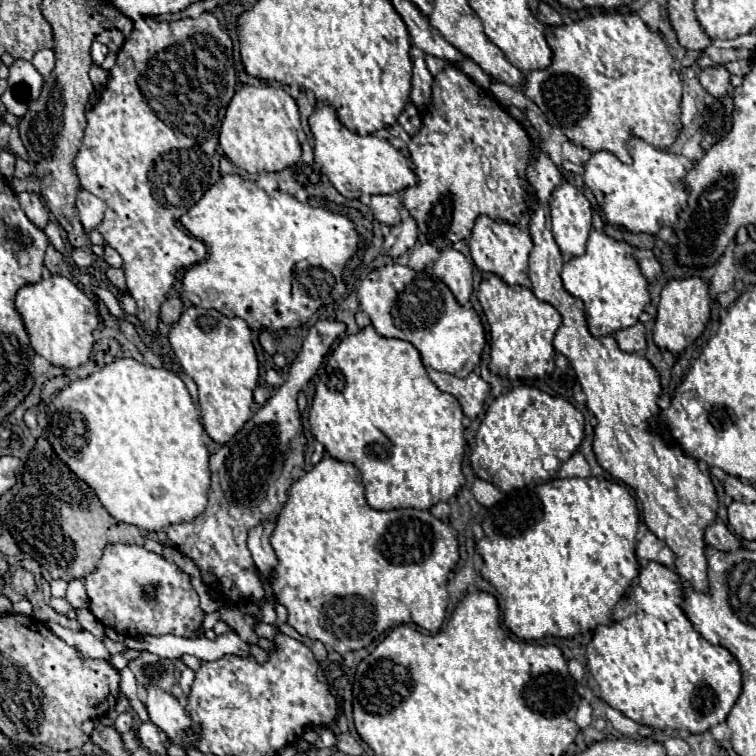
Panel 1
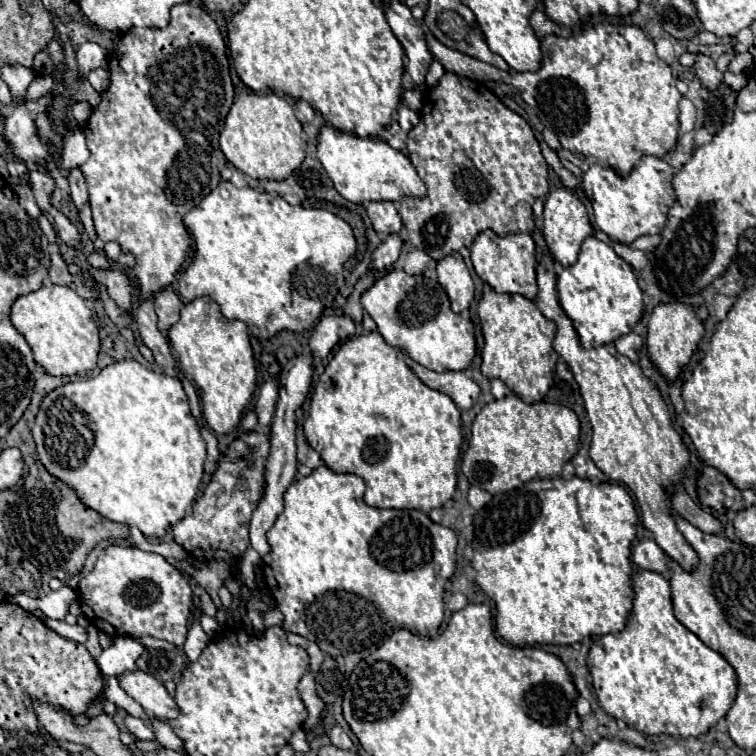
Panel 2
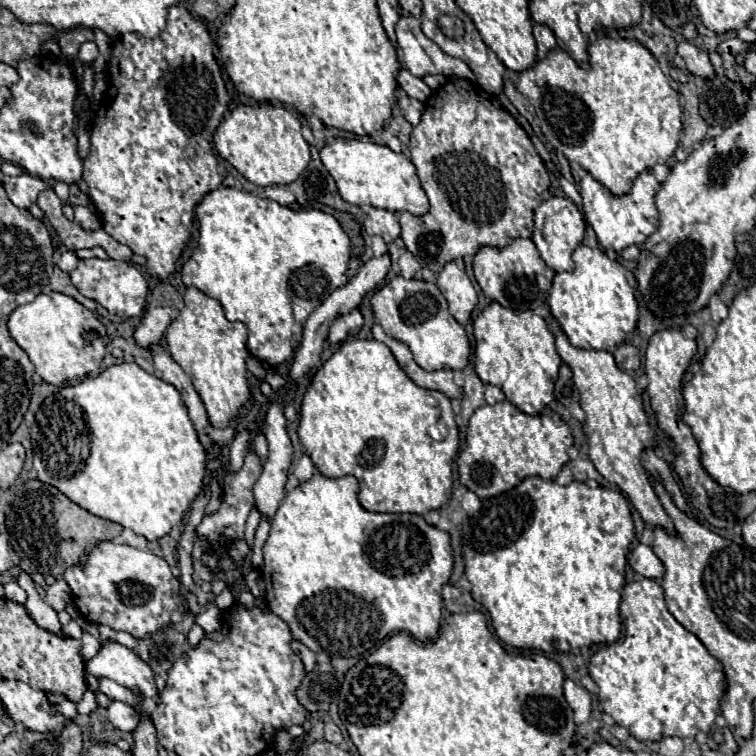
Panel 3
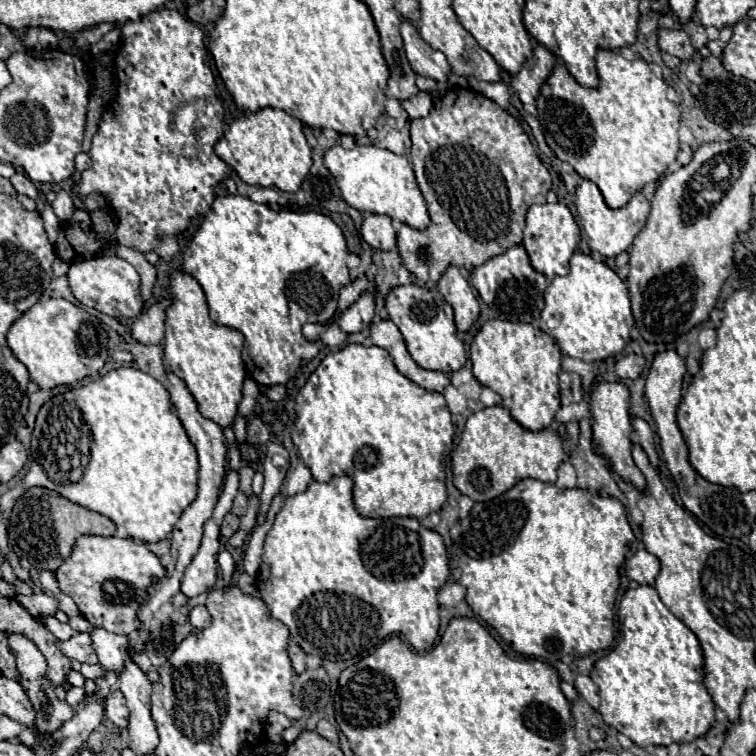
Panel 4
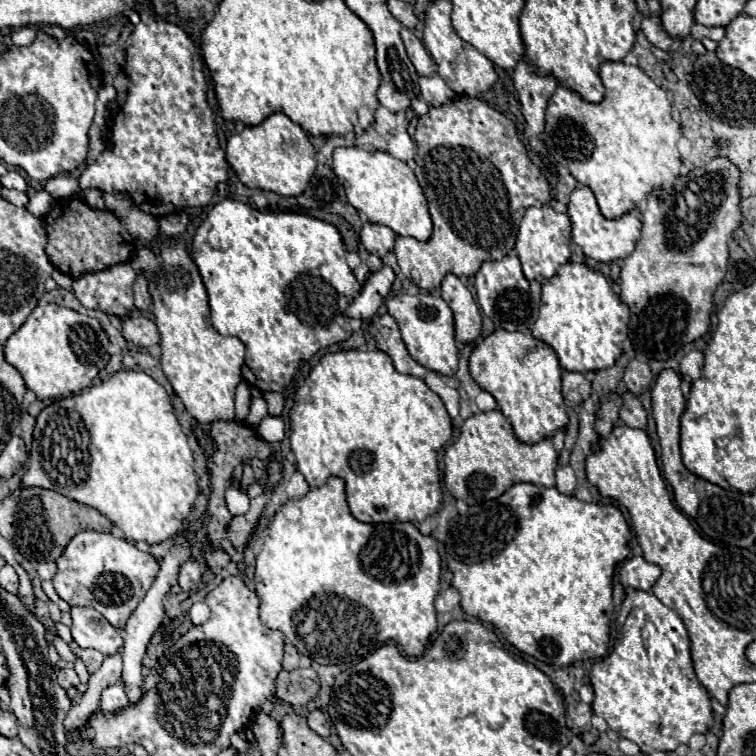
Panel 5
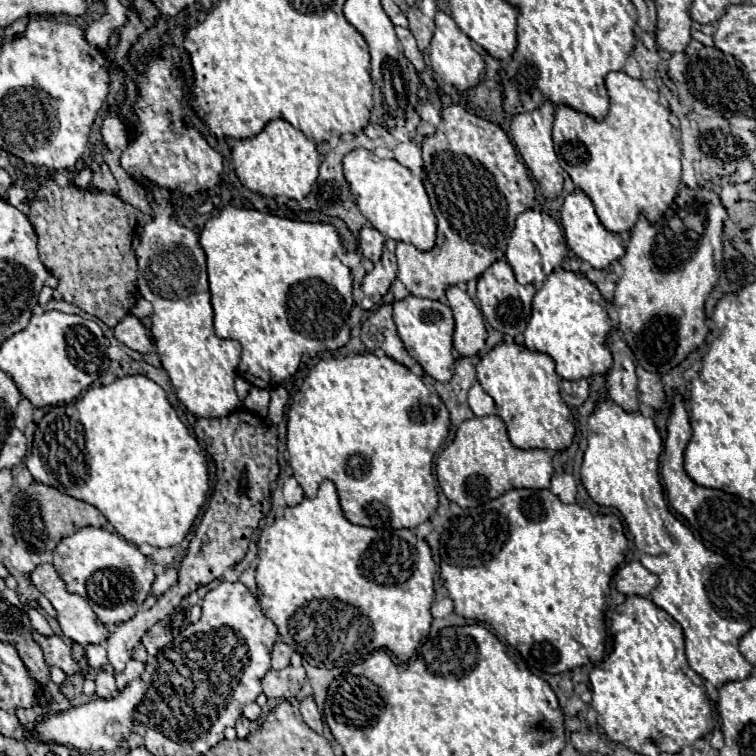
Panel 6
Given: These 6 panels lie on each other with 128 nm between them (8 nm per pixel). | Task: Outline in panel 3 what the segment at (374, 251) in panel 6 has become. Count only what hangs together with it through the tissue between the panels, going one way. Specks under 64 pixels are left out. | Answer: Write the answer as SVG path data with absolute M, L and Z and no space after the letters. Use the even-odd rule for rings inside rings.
M380 208L368 210L364 228L366 228L368 236L382 236L386 244L390 244L392 240L396 240L400 236L400 224L398 224L396 216L392 212L380 210Z

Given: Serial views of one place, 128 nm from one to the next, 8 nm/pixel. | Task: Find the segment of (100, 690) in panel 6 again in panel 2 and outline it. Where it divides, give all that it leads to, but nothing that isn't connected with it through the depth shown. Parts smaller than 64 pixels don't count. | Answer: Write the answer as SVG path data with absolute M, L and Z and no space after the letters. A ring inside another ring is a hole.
M124 716L124 726L126 730L130 730L136 738L140 740L154 740L154 734L152 734L152 728L150 728L150 722L146 720L140 720L140 718L134 718L134 716Z

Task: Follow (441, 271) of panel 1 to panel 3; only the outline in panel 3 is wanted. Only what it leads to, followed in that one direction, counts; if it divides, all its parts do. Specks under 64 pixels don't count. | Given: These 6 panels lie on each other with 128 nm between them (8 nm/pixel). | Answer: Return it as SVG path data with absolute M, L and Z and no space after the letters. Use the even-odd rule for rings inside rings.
M448 262L438 274L438 288L450 304L450 314L458 324L466 324L478 304L478 294L466 272L456 262Z

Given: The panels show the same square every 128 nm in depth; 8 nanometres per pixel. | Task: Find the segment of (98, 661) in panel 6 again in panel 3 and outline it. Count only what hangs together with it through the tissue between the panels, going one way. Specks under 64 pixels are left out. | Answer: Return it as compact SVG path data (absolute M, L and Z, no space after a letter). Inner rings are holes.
M58 578L52 586L48 586L48 590L46 590L46 598L44 598L44 600L46 600L56 612L65 609L68 600L69 603L71 601L71 593L68 592L68 584L64 582L64 578ZM83 632L80 640L82 640L82 658L88 662L100 650L100 642L94 636L90 636L88 632Z

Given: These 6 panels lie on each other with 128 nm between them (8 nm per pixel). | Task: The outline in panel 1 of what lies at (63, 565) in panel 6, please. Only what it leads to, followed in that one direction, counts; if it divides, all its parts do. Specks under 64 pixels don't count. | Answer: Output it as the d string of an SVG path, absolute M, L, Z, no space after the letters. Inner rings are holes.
M110 544L104 548L96 570L84 578L86 592L88 592L88 608L96 616L96 620L104 626L114 628L124 636L182 636L190 638L200 628L204 620L204 612L198 602L198 594L190 586L190 576L182 572L174 562L168 562L164 556L150 552L142 546L128 546L128 544Z

